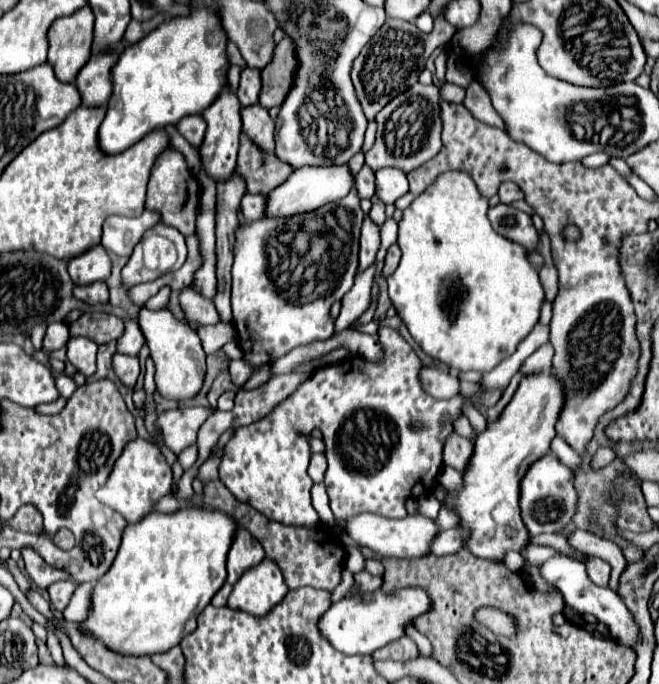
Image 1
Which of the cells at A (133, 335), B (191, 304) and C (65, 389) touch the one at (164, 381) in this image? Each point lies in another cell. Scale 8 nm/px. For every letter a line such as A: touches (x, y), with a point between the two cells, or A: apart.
A: touches (142, 331)
B: touches (188, 325)
C: apart

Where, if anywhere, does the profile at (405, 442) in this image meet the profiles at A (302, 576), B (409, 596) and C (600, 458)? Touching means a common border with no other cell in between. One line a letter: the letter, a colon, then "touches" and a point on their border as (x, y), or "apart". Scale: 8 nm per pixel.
A: touches (260, 511)
B: apart
C: apart

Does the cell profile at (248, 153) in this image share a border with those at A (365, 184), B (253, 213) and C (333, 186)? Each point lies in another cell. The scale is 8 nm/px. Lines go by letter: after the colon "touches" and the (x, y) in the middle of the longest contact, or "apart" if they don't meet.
A: apart
B: touches (256, 193)
C: touches (281, 183)

